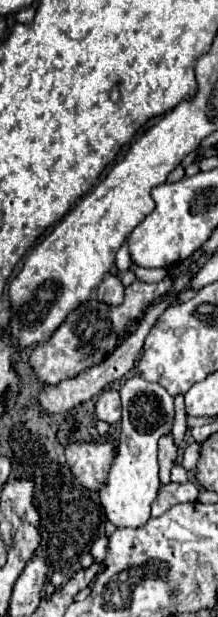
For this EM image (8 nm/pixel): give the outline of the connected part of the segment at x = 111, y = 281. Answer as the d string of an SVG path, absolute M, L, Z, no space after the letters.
M105 274L103 282L97 288L97 300L109 306L119 306L123 302L123 284L119 276Z

